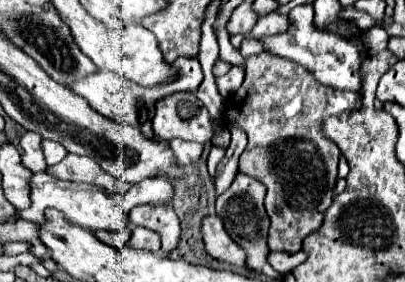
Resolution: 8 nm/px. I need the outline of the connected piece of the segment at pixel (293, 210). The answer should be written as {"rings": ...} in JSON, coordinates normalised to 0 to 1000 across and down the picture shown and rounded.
{"rings":[[[644,184],[610,206],[605,291],[580,326],[580,355],[595,355],[595,376],[575,440],[610,468],[615,489],[590,603],[659,660],[654,745],[669,773],[664,887],[728,901],[743,887],[748,851],[793,809],[798,766],[822,723],[832,652],[842,539],[793,482],[793,433],[827,404],[832,376],[842,390],[886,390],[891,333],[798,305],[778,284],[773,255],[733,220]]]}

